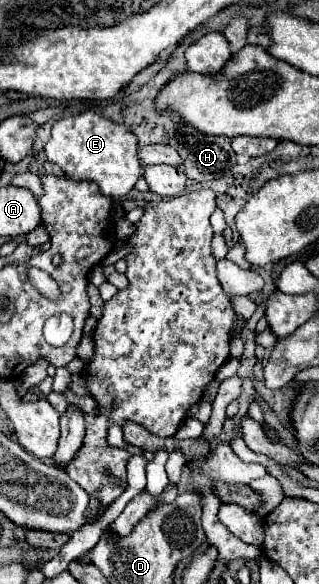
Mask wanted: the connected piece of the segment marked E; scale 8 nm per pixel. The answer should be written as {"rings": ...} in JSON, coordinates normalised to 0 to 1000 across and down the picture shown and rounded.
{"rings":[[[260,190],[172,207],[160,238],[141,248],[147,272],[160,279],[179,279],[210,303],[241,310],[298,310],[323,334],[361,341],[398,334],[442,303],[448,286],[429,269],[429,255],[429,235],[417,224],[292,190]]]}

